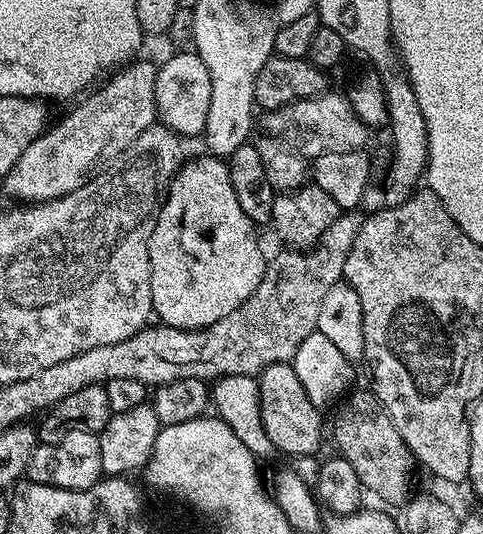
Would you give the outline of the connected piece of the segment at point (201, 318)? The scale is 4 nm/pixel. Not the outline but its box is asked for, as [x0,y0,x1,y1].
[148,154,266,328]

